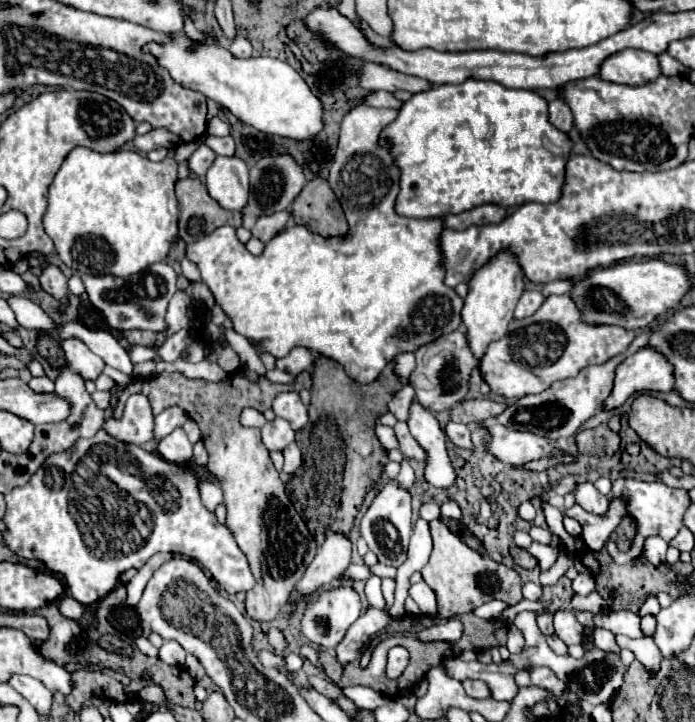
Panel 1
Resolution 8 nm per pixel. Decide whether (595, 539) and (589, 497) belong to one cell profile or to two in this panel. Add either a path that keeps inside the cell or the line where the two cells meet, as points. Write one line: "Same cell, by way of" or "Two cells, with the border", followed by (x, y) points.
Two cells, with the border (576, 503), (587, 510), (587, 512), (603, 515), (609, 507), (609, 496)

